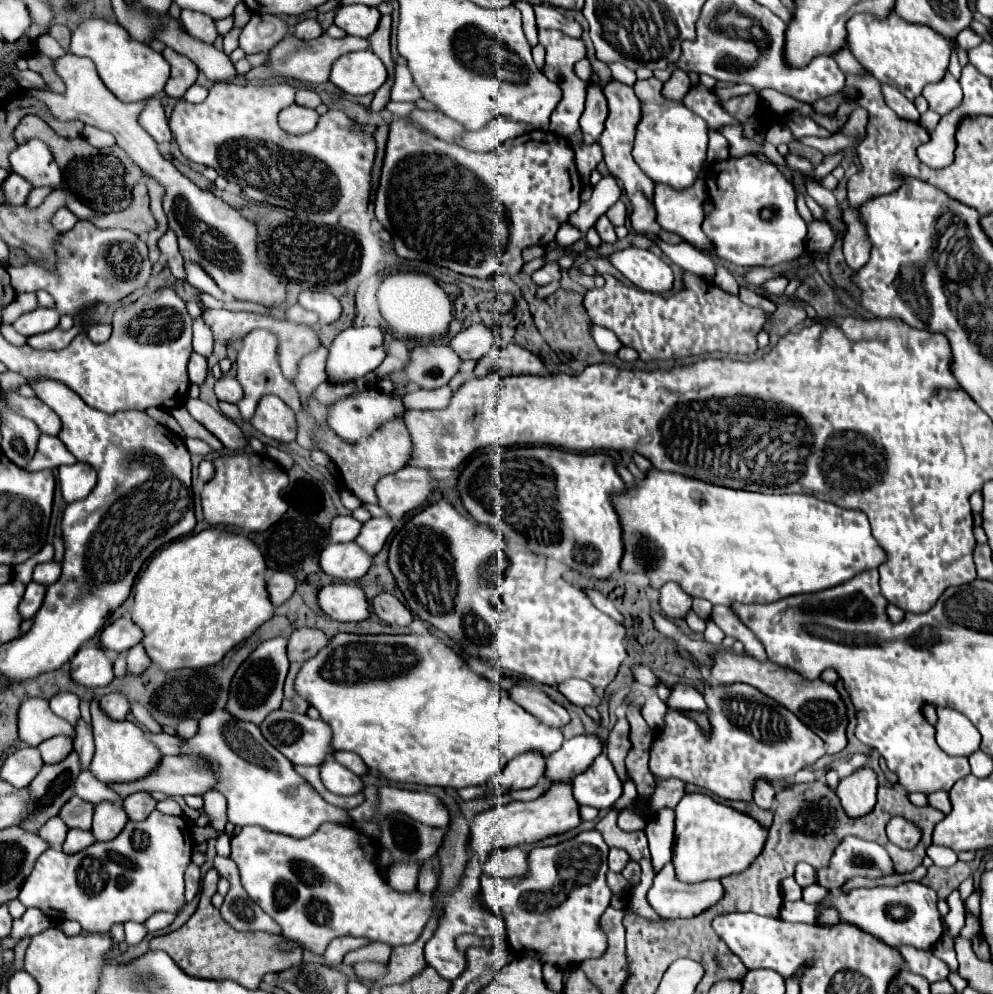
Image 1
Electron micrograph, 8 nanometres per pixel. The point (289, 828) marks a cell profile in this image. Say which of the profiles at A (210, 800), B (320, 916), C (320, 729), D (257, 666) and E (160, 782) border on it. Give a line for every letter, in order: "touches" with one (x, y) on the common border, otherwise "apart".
A: touches (226, 801)
B: touches (292, 835)
C: touches (273, 746)
D: touches (239, 718)
E: touches (209, 763)

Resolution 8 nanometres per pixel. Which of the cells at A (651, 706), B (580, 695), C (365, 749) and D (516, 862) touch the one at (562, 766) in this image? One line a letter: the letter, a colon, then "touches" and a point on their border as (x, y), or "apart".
A: apart
B: apart
C: touches (556, 749)
D: apart

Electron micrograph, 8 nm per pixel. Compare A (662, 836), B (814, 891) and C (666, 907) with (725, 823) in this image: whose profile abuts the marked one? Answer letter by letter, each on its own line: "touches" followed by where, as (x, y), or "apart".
A: touches (674, 834)
B: apart
C: touches (690, 881)

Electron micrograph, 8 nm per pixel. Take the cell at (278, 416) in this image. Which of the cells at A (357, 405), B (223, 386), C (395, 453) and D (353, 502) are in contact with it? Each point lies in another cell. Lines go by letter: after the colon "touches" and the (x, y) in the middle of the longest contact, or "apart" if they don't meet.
A: apart
B: apart
C: touches (297, 427)
D: apart

